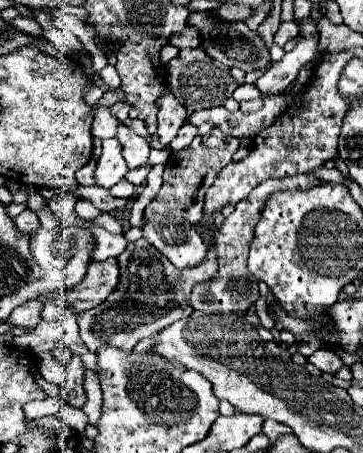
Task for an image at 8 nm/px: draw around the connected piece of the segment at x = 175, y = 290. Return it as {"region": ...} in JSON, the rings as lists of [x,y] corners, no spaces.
{"region":[[[138,241],[128,243],[128,247],[118,255],[118,267],[120,267],[120,281],[118,281],[116,289],[110,293],[110,297],[102,305],[96,305],[94,309],[78,315],[80,337],[92,353],[94,353],[94,349],[98,349],[98,345],[114,345],[120,349],[134,349],[136,343],[142,341],[144,337],[152,337],[152,335],[160,333],[162,329],[166,329],[168,325],[172,325],[174,321],[190,317],[194,311],[190,305],[192,287],[198,281],[206,281],[206,279],[214,277],[214,273],[218,273],[218,269],[216,269],[218,261],[216,261],[214,249],[208,251],[202,265],[188,267],[188,271],[186,271],[186,269],[174,267],[170,261],[166,261],[166,257],[138,257]]]}

